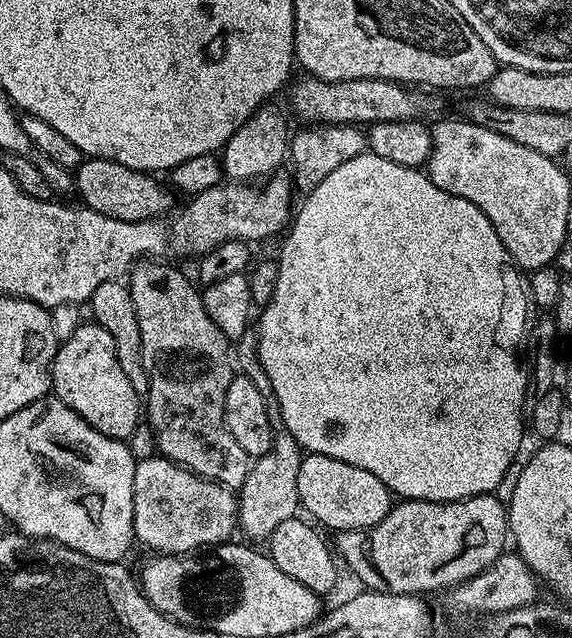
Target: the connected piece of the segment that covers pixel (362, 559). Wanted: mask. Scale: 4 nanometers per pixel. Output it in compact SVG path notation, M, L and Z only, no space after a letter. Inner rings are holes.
M482 493L476 497L466 497L460 501L412 501L410 499L400 500L398 503L392 504L391 509L385 515L385 519L381 519L381 523L377 523L369 532L353 529L345 529L334 534L335 545L333 541L333 549L336 554L364 581L366 588L371 591L386 590L389 593L410 593L412 595L428 595L437 589L442 591L450 591L456 585L460 585L462 581L469 580L470 577L476 577L481 571L485 571L493 564L501 554L505 552L506 543L509 541L509 509L504 502L500 501L495 493Z

